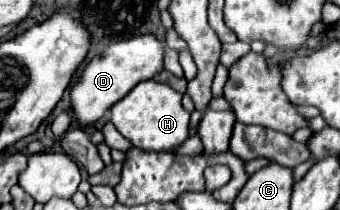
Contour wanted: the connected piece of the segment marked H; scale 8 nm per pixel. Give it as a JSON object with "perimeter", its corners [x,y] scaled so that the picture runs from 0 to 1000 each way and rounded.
{"perimeter":[[[421,381],[362,476],[326,505],[326,590],[409,714],[503,724],[556,648],[556,533],[532,505],[532,448],[503,410]]]}

